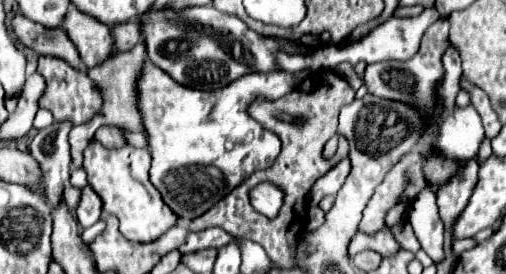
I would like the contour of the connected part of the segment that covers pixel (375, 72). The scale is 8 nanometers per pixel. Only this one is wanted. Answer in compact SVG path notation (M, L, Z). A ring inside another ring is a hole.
M441 18L437 24L433 24L421 40L419 52L405 62L375 62L367 64L365 68L365 84L369 94L389 100L407 100L409 104L417 104L423 110L435 108L435 88L439 80L443 78L443 66L441 56L449 48L449 22L447 18Z

